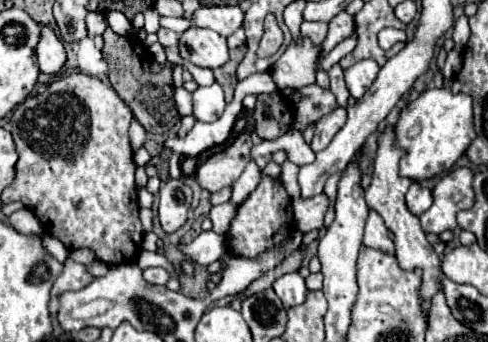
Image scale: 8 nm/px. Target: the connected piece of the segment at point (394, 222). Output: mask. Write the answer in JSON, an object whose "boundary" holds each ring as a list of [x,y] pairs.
{"boundary":[[[387,127],[385,133],[381,135],[381,139],[379,139],[377,159],[375,159],[375,165],[373,165],[373,181],[365,191],[365,201],[367,201],[369,209],[377,211],[383,217],[385,225],[393,231],[393,235],[395,235],[395,239],[393,239],[395,241],[395,257],[399,261],[399,267],[407,269],[407,271],[415,269],[415,267],[423,269],[421,297],[425,301],[423,307],[425,307],[425,313],[427,313],[433,293],[437,293],[437,289],[441,287],[441,279],[439,279],[441,259],[433,251],[431,243],[425,239],[425,233],[423,233],[421,223],[419,223],[419,217],[413,215],[405,205],[405,193],[407,193],[409,185],[411,185],[411,179],[405,179],[405,177],[399,175],[399,159],[401,159],[401,155],[403,155],[403,151],[393,145],[393,127]]]}

